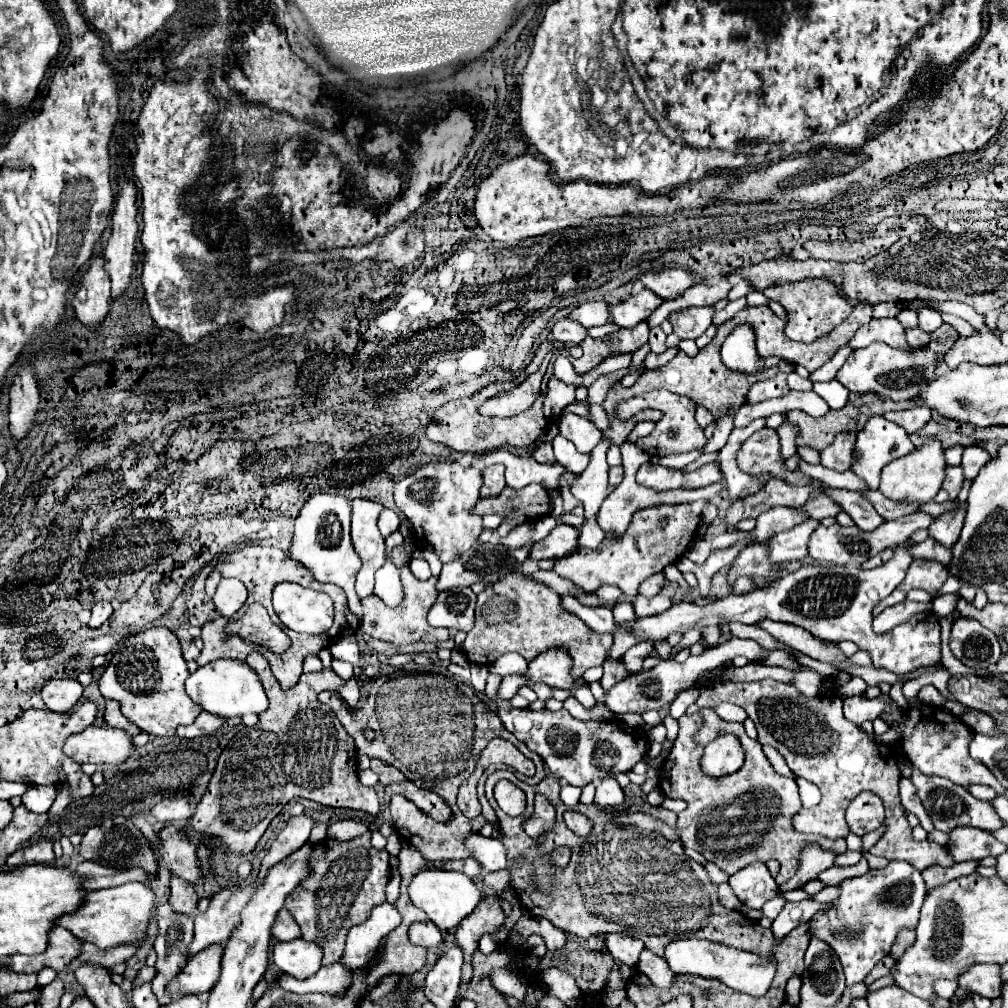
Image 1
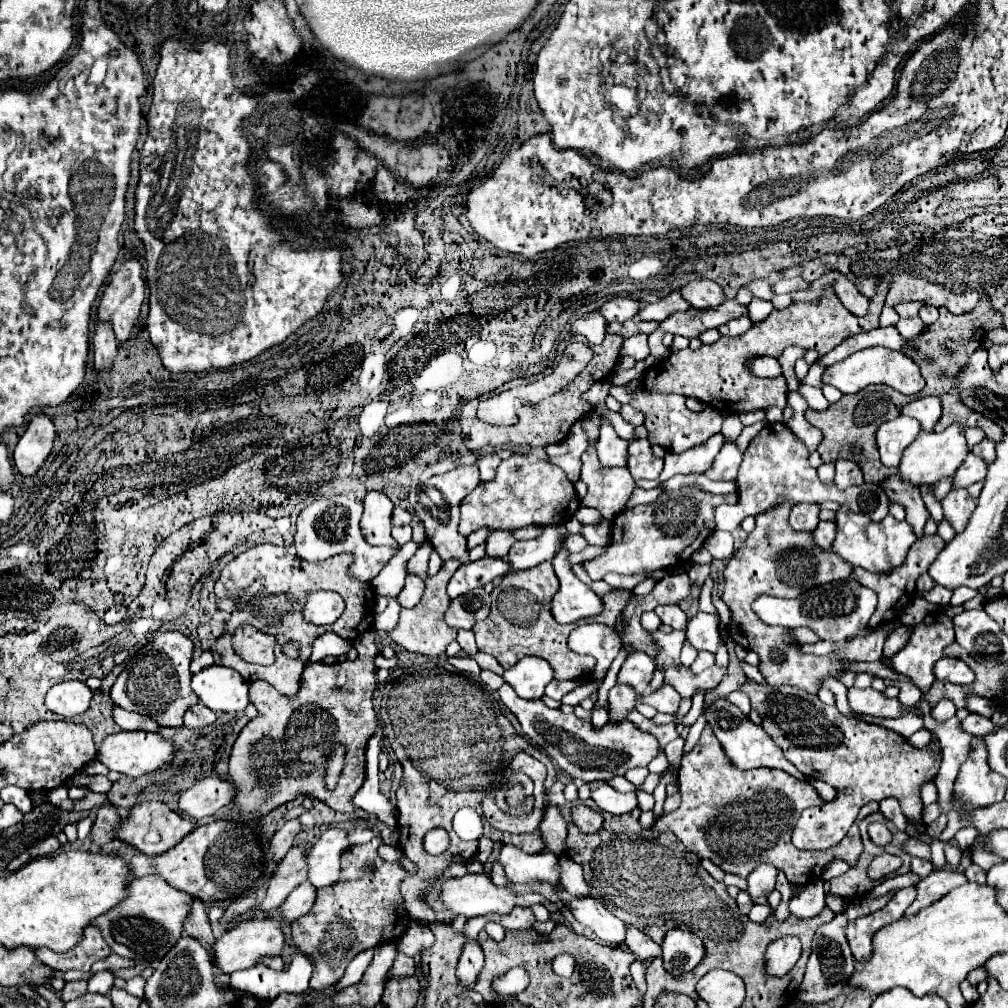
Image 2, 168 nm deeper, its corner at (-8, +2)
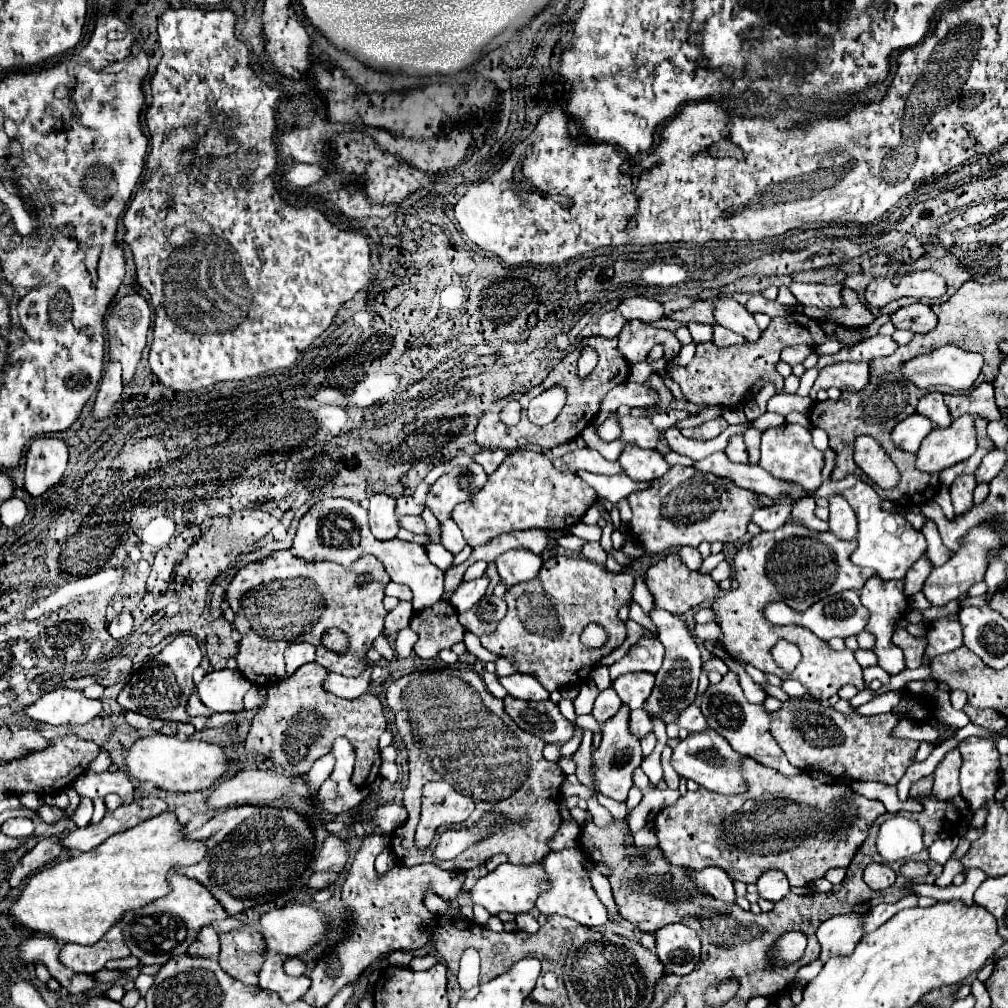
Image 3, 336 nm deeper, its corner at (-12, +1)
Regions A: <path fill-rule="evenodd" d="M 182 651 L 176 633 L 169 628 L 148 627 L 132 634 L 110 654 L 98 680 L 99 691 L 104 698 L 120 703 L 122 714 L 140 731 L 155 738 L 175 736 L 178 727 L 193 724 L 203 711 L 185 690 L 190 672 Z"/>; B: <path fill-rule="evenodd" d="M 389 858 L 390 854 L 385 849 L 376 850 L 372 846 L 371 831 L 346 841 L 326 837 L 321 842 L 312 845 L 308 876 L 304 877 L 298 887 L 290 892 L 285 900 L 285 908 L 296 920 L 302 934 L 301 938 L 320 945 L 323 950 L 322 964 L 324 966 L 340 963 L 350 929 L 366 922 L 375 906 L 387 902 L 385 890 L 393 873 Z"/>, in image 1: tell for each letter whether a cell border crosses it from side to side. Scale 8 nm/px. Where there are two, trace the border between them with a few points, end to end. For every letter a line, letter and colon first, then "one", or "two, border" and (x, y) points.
A: one
B: one

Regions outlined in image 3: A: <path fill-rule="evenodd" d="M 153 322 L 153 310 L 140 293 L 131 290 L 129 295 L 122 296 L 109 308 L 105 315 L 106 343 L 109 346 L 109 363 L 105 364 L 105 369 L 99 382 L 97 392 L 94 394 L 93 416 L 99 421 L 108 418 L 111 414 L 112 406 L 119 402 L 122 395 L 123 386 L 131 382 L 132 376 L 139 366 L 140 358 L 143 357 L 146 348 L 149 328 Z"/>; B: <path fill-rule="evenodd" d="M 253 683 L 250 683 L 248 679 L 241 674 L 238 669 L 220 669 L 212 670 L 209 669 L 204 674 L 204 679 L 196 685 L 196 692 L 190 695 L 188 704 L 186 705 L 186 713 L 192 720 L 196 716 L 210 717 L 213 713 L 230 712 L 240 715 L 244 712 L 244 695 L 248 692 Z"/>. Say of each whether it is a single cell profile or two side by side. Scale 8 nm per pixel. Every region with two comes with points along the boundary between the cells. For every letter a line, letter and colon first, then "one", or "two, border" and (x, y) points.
A: two, border (110, 360), (117, 361), (120, 364), (123, 385)
B: two, border (196, 691), (199, 700), (211, 713)

